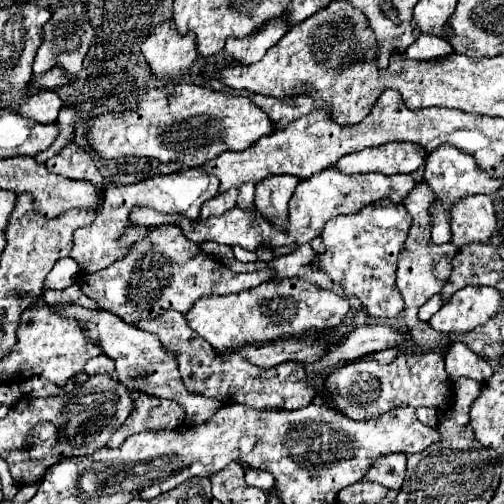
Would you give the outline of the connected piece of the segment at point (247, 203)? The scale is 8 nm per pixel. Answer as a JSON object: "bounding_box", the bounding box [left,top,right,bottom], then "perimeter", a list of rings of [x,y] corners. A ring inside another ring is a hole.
{"bounding_box":[237,183,255,210],"perimeter":[[[245,183],[238,189],[237,206],[250,210],[254,206],[255,185],[252,183]]]}

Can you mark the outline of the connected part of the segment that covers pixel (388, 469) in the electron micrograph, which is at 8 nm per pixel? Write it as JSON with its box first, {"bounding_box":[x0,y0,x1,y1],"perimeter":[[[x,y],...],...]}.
{"bounding_box":[364,454,406,490],"perimeter":[[[390,454],[380,458],[366,474],[364,480],[374,480],[378,484],[384,484],[390,490],[400,490],[404,482],[406,472],[406,456],[402,454]]]}

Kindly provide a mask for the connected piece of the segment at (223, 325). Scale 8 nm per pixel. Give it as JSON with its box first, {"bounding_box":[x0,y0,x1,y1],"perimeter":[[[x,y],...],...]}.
{"bounding_box":[184,278,350,350],"perimeter":[[[284,278],[280,282],[264,282],[240,294],[202,296],[184,318],[194,332],[212,344],[214,350],[222,350],[244,344],[264,344],[266,340],[276,340],[284,334],[308,338],[338,326],[348,310],[350,304],[342,296],[300,278]]]}

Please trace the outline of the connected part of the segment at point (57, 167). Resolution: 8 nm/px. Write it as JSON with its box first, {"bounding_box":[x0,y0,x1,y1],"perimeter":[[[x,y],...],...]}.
{"bounding_box":[46,142,104,188],"perimeter":[[[70,142],[58,156],[50,158],[46,162],[48,172],[64,172],[70,180],[88,180],[96,184],[96,188],[104,188],[104,178],[98,172],[94,160],[88,152],[76,146],[76,142]]]}

